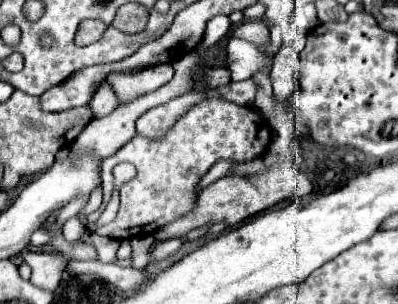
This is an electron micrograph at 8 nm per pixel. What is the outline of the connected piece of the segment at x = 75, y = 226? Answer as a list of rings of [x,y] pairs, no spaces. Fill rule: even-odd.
[[[72,217],[72,219],[68,219],[68,221],[64,223],[64,237],[66,237],[68,243],[80,241],[80,237],[82,237],[84,231],[86,231],[86,227],[82,225],[82,221],[80,221],[78,217]]]

